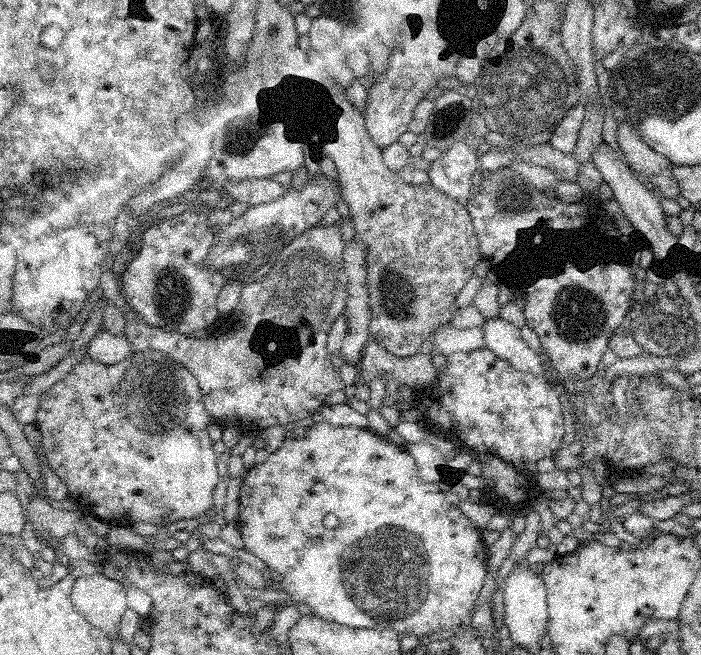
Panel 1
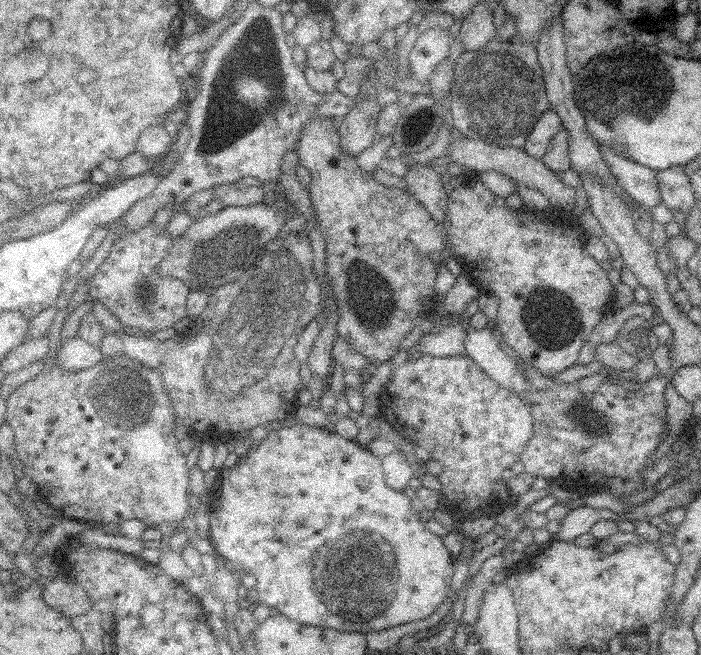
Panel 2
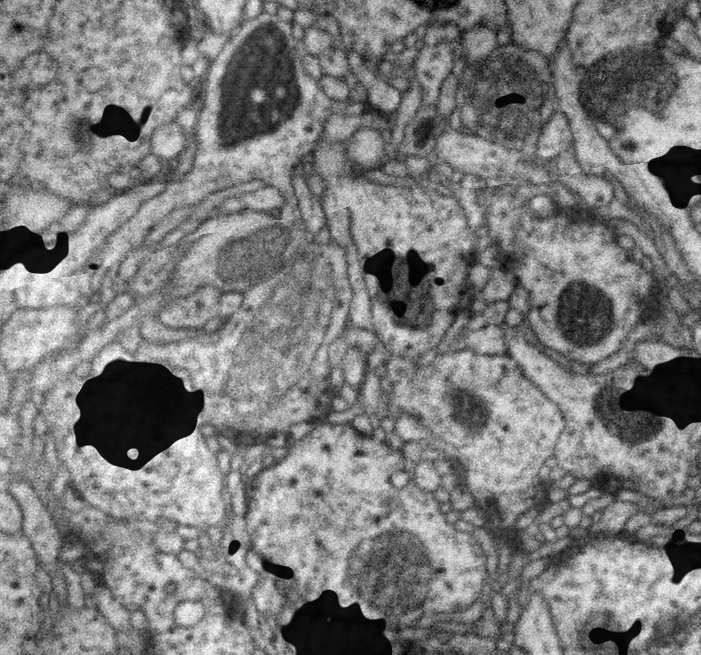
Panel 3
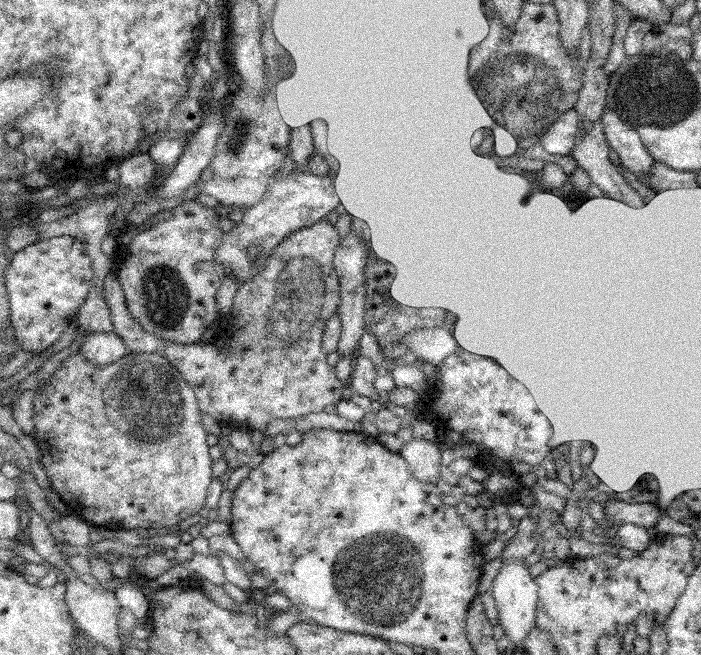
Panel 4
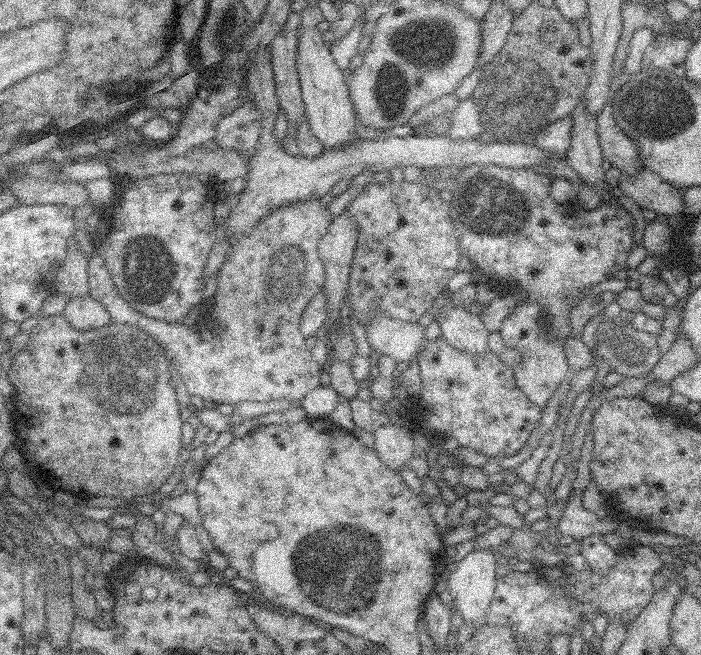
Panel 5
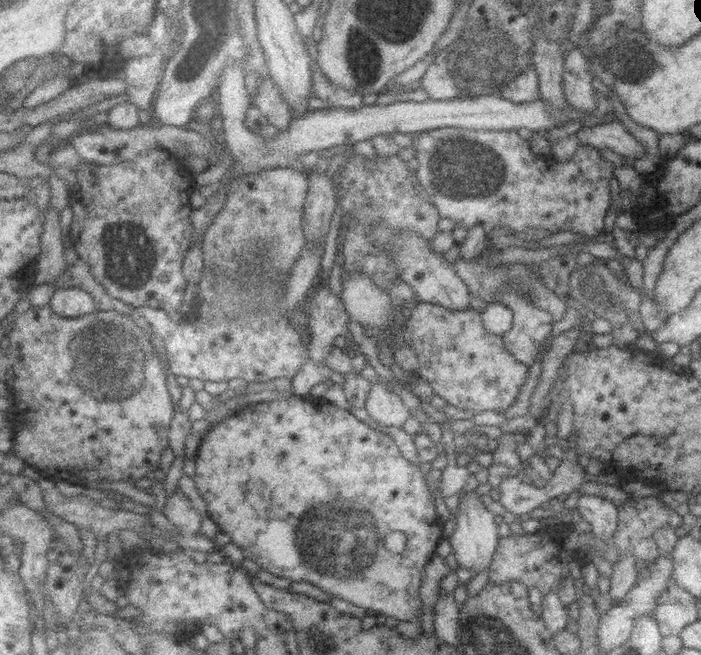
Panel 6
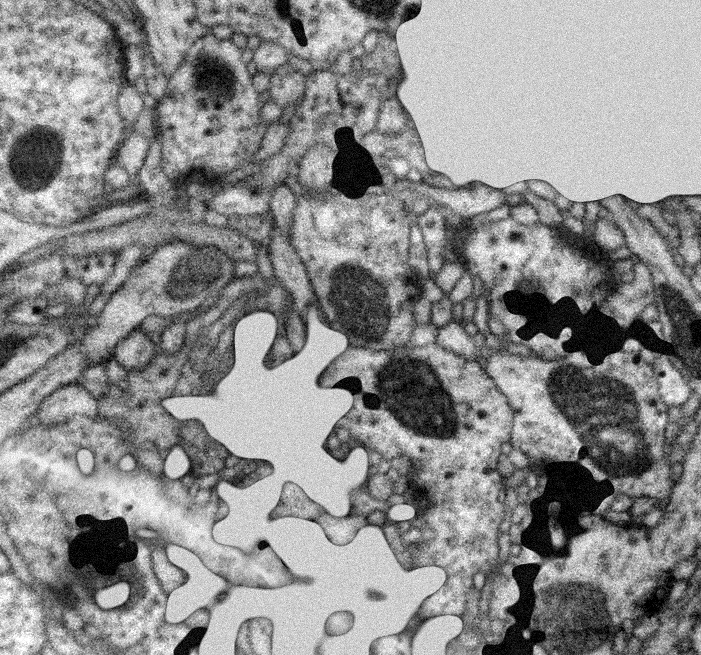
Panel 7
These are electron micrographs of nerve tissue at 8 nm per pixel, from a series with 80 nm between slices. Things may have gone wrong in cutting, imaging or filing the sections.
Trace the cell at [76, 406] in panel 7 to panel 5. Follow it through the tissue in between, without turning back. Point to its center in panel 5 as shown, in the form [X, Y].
[87, 314]

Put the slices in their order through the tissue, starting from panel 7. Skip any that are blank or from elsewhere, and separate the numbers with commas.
7, 3, 2, 1, 4, 5, 6

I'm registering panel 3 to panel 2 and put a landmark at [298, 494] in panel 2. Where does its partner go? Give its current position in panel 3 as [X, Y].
[333, 493]

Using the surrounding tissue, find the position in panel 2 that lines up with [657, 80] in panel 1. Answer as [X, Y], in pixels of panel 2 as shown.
[629, 85]

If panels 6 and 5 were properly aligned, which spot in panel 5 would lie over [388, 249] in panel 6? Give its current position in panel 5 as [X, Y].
[407, 282]

